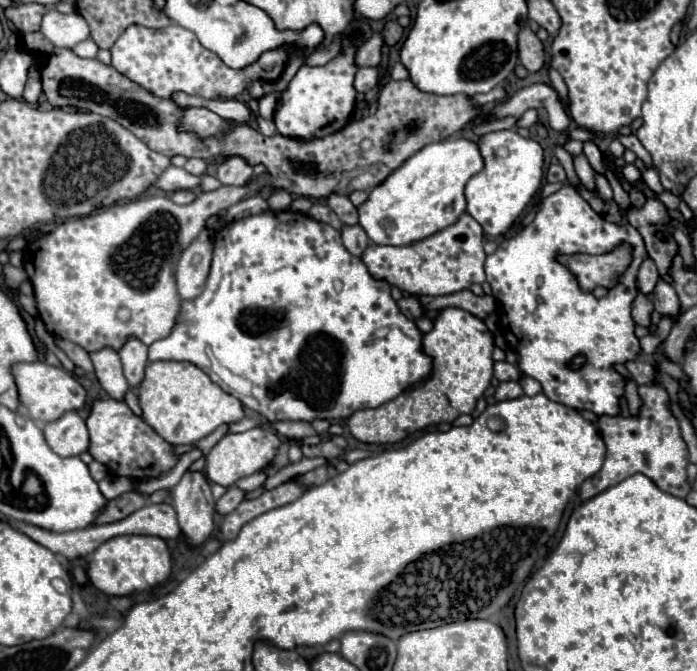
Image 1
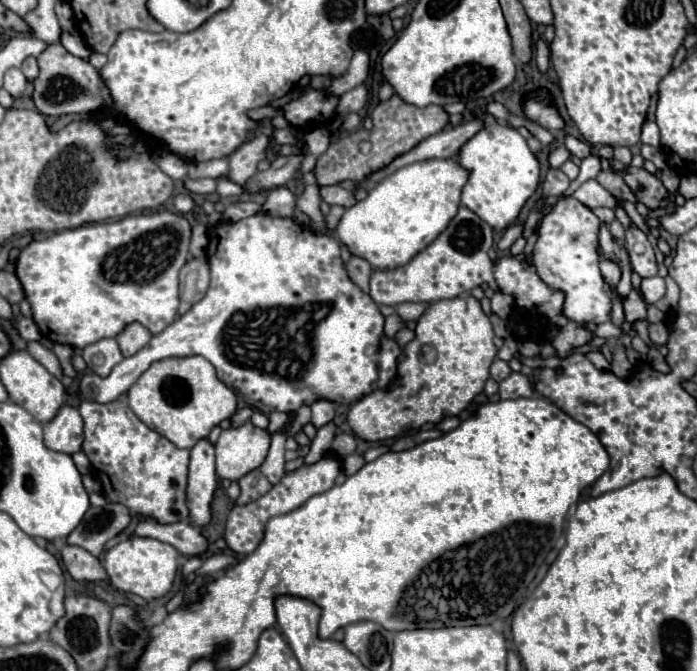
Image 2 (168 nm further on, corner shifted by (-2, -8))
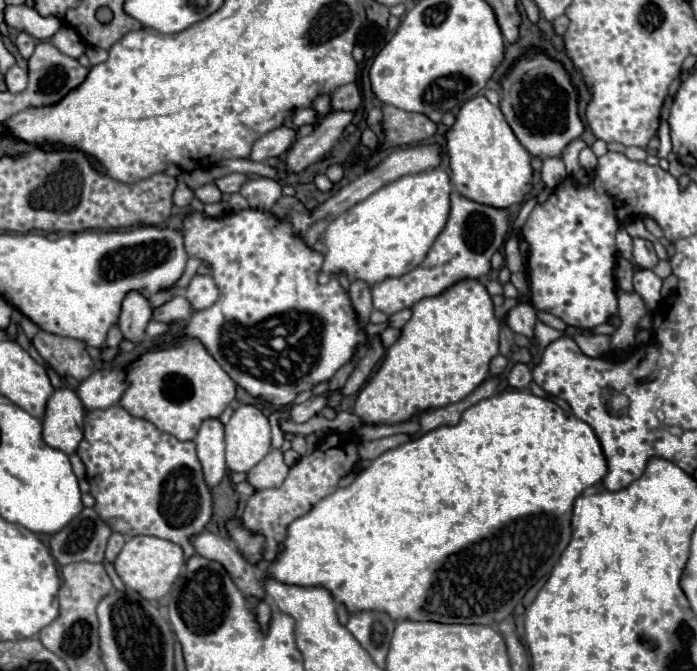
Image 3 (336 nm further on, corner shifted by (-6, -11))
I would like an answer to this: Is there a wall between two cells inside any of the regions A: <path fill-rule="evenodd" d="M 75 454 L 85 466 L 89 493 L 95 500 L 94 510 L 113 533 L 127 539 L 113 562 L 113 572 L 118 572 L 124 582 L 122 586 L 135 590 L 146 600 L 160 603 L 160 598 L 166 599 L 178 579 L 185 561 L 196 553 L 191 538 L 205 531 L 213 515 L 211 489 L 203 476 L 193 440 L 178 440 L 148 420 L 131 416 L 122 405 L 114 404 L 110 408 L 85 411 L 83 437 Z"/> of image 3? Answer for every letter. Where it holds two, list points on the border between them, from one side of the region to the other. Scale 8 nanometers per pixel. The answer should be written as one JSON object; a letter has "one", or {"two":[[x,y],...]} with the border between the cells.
{"A":{"two":[[127,539],[130,536],[139,534],[156,535],[169,539],[181,548],[186,559]]}}

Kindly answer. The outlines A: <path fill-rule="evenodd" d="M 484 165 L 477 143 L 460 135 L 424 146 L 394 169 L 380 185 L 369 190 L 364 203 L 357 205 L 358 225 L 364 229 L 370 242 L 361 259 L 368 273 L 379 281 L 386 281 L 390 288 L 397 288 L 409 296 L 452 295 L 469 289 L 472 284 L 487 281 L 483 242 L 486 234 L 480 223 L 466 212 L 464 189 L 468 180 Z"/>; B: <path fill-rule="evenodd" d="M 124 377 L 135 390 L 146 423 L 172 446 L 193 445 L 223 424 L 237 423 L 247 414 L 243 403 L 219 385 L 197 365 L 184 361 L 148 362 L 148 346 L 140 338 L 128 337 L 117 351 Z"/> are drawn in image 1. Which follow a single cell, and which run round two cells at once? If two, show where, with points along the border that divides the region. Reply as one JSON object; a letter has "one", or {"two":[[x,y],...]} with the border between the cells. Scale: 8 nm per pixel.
{"A":{"two":[[465,212],[452,224],[412,244],[394,246],[370,243]]},"B":{"two":[[148,362],[145,365],[143,377],[136,385],[135,390]]}}

